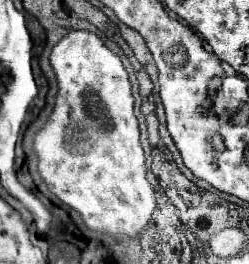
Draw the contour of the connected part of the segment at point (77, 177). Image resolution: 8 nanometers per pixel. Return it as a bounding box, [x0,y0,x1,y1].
[33,30,157,238]

